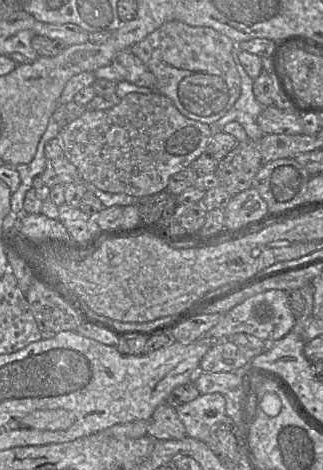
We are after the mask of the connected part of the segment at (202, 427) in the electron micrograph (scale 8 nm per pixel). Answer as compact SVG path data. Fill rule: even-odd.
M221 393L200 394L193 401L182 404L175 409L185 426L187 436L204 442L207 442L209 439L212 428L227 418L226 400Z

